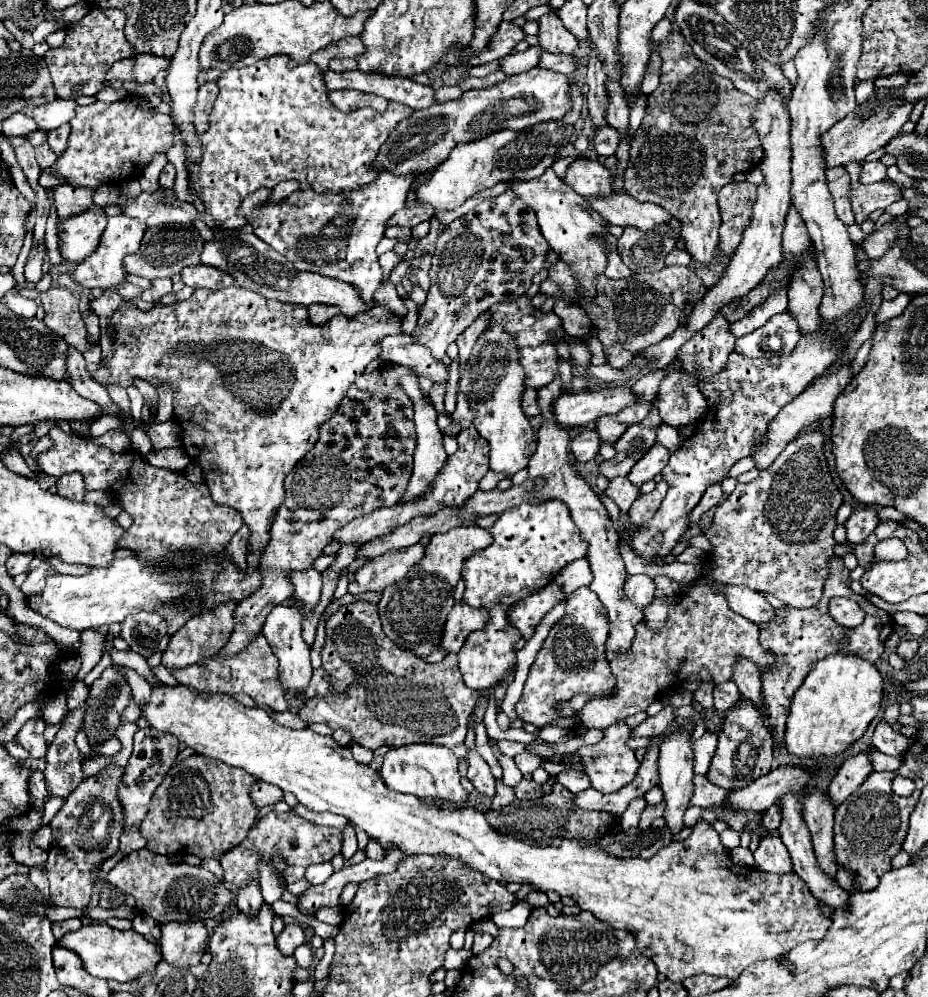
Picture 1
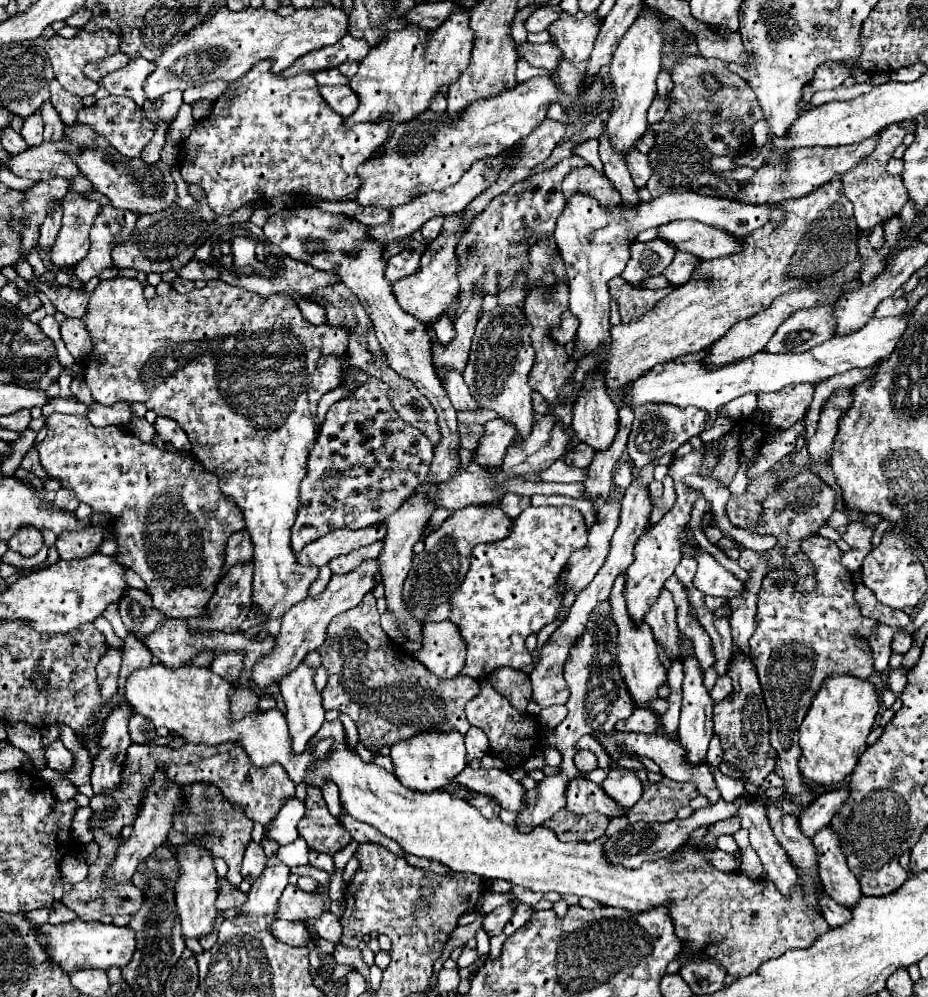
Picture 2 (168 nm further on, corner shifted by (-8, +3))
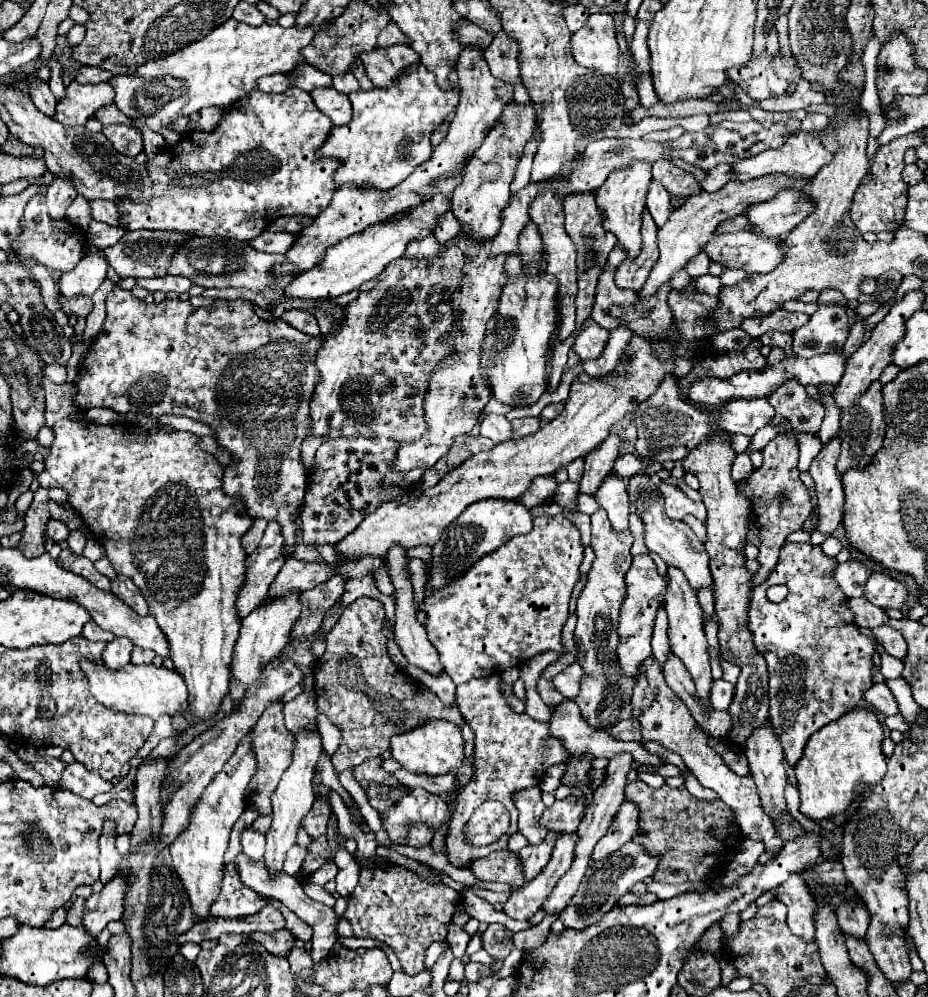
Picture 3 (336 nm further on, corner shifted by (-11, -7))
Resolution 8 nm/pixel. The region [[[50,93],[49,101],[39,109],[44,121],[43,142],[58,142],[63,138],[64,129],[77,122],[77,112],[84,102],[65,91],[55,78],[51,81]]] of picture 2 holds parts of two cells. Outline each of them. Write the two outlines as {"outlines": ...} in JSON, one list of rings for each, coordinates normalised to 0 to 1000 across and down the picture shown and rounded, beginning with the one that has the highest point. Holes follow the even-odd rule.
{"outlines":[[[[59,78],[55,81],[54,93],[54,104],[63,112],[69,126],[81,125],[83,122],[83,112],[91,106],[88,98],[81,97],[81,95],[70,91]]],[[[48,101],[43,106],[42,113],[47,121],[46,142],[66,141],[71,127],[67,123],[63,112],[54,104],[54,101]]]]}

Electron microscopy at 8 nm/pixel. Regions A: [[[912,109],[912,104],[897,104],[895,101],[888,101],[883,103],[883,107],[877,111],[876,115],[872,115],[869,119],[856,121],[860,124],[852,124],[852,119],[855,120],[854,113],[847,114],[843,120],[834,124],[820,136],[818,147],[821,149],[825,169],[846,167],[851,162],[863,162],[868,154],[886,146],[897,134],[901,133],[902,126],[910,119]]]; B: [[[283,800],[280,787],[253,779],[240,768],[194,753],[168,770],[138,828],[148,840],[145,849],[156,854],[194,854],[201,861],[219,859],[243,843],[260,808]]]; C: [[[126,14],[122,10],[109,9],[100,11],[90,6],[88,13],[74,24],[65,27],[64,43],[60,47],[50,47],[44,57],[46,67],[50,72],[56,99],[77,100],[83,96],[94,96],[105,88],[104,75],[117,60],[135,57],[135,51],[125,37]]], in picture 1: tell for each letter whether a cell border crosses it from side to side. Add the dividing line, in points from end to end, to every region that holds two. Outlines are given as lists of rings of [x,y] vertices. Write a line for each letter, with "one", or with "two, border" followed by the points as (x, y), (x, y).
A: one
B: two, border (259, 782), (255, 782), (248, 789), (248, 797), (251, 803), (259, 808)
C: one

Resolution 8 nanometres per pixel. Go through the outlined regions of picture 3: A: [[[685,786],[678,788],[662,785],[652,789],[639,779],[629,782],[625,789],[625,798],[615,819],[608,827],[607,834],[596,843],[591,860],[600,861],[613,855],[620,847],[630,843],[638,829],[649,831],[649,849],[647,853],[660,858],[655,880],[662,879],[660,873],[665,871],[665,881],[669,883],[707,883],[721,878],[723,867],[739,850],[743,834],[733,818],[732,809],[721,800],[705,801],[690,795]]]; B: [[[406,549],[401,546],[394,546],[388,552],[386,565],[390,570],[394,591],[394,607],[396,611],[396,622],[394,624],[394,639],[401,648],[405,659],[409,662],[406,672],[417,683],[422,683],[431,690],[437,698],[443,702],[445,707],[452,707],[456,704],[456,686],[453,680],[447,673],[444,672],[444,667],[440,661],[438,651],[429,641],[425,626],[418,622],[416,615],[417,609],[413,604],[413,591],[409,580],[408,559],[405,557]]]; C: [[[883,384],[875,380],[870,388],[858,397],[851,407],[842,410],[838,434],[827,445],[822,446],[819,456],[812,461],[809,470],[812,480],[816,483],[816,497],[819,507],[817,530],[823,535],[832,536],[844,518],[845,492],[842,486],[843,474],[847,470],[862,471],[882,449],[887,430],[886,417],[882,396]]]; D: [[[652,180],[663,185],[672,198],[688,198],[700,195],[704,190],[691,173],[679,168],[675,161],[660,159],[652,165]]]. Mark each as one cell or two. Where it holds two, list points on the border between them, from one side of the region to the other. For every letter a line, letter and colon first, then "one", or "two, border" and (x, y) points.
A: two, border (626, 800), (630, 800), (636, 806), (638, 826)
B: two, border (409, 665), (417, 666), (428, 674), (435, 675), (443, 672)
C: two, border (837, 434), (840, 444), (835, 470), (841, 478)
D: one

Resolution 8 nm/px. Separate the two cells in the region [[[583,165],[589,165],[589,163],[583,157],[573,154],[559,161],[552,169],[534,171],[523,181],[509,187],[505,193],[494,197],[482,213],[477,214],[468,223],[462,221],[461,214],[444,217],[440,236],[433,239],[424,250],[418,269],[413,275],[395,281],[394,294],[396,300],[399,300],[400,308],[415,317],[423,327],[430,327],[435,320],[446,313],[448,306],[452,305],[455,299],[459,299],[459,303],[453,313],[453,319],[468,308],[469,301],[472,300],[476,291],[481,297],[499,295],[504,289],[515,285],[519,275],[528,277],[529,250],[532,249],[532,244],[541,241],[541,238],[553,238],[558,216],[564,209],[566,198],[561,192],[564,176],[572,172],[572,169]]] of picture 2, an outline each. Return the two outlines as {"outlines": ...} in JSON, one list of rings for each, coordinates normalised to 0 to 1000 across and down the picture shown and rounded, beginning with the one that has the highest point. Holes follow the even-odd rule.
{"outlines":[[[[624,155],[606,159],[595,170],[575,172],[564,182],[556,183],[544,194],[537,196],[526,204],[526,207],[503,224],[503,230],[491,246],[496,293],[492,296],[495,304],[488,320],[504,309],[509,297],[514,294],[538,296],[558,281],[558,277],[569,278],[570,251],[573,245],[583,239],[596,239],[601,217],[609,206],[609,197],[605,193],[608,177],[619,169],[635,165]]],[[[497,215],[484,216],[477,220],[474,237],[467,240],[457,251],[450,270],[445,276],[431,279],[425,285],[425,295],[427,301],[430,301],[431,309],[447,318],[456,328],[463,328],[469,321],[477,317],[496,293],[495,282],[491,279],[494,263],[490,252],[495,240],[502,233],[503,224],[498,222]]]]}

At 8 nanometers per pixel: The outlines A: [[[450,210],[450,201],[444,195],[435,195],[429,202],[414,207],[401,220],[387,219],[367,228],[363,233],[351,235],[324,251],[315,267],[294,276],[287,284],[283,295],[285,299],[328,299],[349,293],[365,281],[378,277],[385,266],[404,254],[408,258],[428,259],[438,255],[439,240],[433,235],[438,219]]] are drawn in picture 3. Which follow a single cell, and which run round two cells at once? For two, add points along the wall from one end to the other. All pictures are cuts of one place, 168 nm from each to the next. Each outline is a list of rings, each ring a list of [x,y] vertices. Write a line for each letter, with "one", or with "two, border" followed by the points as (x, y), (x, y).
A: two, border (432, 232), (420, 238), (413, 238), (406, 245), (404, 253)

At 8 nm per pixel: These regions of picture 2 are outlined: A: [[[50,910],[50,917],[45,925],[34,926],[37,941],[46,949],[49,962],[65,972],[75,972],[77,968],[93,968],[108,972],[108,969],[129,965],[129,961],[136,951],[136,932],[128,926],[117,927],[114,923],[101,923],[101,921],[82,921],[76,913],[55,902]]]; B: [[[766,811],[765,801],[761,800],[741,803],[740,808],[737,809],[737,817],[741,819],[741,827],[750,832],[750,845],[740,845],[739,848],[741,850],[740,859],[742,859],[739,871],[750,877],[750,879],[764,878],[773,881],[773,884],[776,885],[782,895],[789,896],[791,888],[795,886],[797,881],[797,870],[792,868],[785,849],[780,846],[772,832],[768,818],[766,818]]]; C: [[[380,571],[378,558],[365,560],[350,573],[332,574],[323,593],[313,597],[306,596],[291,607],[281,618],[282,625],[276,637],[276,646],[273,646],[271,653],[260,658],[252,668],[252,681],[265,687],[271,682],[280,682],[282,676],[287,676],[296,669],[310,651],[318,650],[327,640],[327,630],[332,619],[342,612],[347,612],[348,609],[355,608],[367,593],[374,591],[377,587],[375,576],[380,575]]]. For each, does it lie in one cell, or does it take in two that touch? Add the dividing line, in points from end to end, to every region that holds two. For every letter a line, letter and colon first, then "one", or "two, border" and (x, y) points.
A: two, border (76, 918), (61, 923), (48, 923)
B: two, border (750, 845), (760, 859), (763, 877)
C: one

